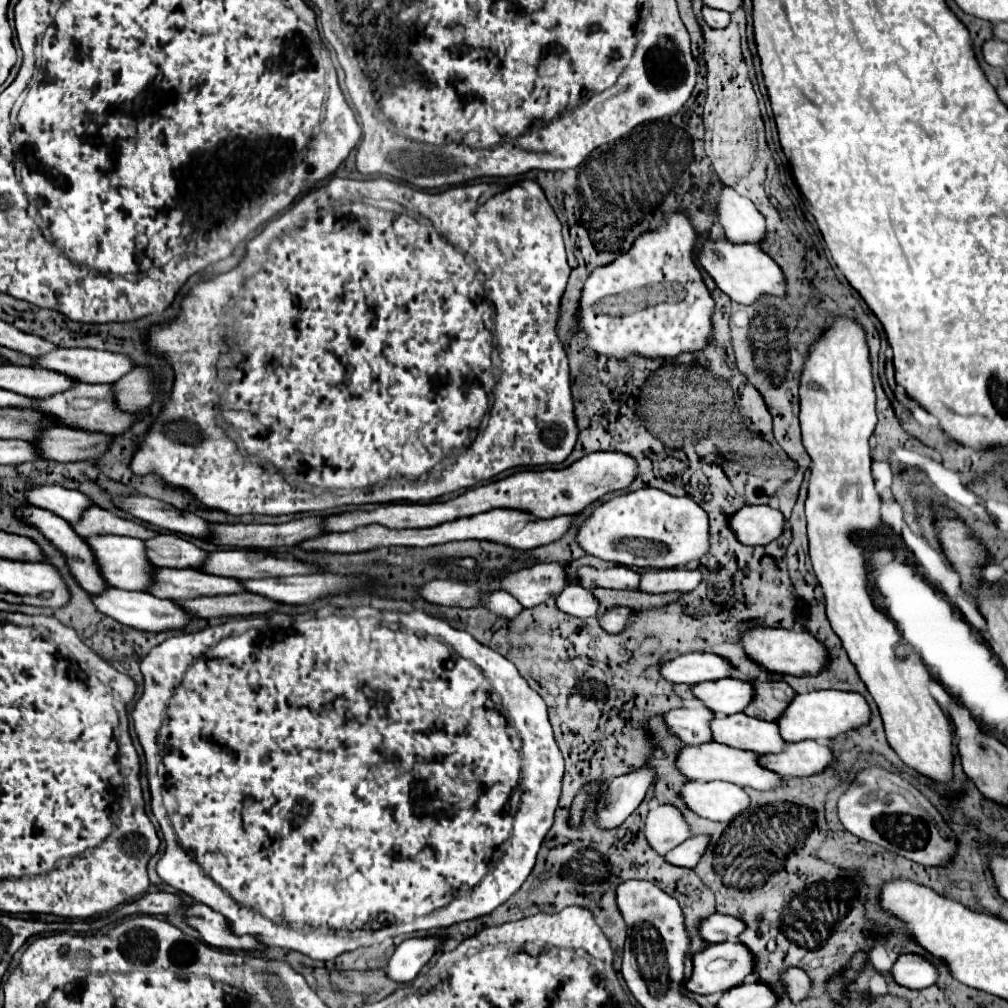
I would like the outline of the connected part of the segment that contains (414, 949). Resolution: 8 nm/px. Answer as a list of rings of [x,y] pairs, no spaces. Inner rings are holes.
[[[424,936],[424,938],[408,938],[404,940],[394,956],[390,958],[386,966],[386,974],[396,982],[410,982],[418,976],[418,972],[430,962],[430,958],[436,954],[436,948],[442,944],[444,936]]]

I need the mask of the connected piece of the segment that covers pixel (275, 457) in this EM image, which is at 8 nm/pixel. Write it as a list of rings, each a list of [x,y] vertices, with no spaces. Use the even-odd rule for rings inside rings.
[[[333,176],[333,177],[332,177],[332,179],[334,179],[334,180],[331,180],[331,181],[329,181],[329,182],[328,182],[328,183],[327,183],[327,184],[326,184],[326,185],[325,185],[325,184],[321,184],[321,185],[320,185],[320,186],[318,186],[318,187],[316,187],[316,188],[315,188],[315,189],[313,189],[313,190],[312,190],[312,191],[310,191],[310,192],[308,192],[308,193],[307,193],[307,194],[305,194],[305,195],[304,195],[304,196],[303,196],[303,197],[302,197],[302,198],[301,198],[301,199],[300,199],[300,200],[299,200],[299,201],[297,201],[297,202],[296,202],[296,203],[295,203],[295,204],[294,204],[294,205],[292,205],[292,207],[291,207],[291,208],[290,208],[290,209],[289,209],[289,210],[288,210],[288,212],[286,212],[286,214],[282,214],[282,216],[280,216],[280,218],[276,218],[276,220],[272,220],[272,222],[270,222],[270,228],[266,228],[266,230],[264,230],[264,232],[262,232],[262,234],[260,234],[260,238],[254,238],[254,240],[252,240],[252,242],[250,242],[250,248],[248,248],[248,256],[246,256],[246,258],[244,258],[244,262],[242,262],[242,264],[240,264],[240,266],[238,266],[238,268],[234,268],[234,270],[231,270],[231,271],[229,271],[229,272],[226,272],[226,273],[223,273],[223,274],[220,274],[220,275],[218,275],[218,276],[217,276],[217,277],[215,277],[215,278],[214,278],[214,280],[210,280],[210,282],[202,282],[202,284],[198,284],[198,286],[196,286],[196,288],[194,288],[194,290],[192,290],[192,292],[190,292],[190,294],[188,294],[188,296],[186,296],[186,300],[184,300],[184,302],[182,302],[182,312],[180,312],[180,316],[178,316],[178,318],[174,318],[174,320],[170,320],[170,322],[168,322],[168,324],[164,324],[164,326],[154,326],[154,328],[152,328],[152,332],[150,332],[150,336],[148,336],[148,340],[150,340],[150,346],[154,346],[154,348],[156,348],[156,352],[160,352],[160,354],[164,354],[164,356],[166,356],[166,358],[168,358],[168,360],[170,360],[170,364],[172,364],[172,366],[174,366],[174,370],[176,370],[176,382],[174,382],[174,388],[172,388],[172,394],[170,394],[170,396],[168,396],[168,398],[166,398],[166,408],[164,408],[164,410],[162,410],[162,414],[160,414],[160,416],[158,416],[158,418],[156,418],[156,422],[154,422],[154,424],[152,424],[152,428],[150,428],[150,432],[148,432],[148,436],[146,436],[146,438],[144,438],[144,442],[142,442],[142,448],[140,448],[140,450],[138,450],[138,454],[134,454],[134,460],[132,460],[132,470],[134,470],[134,474],[140,474],[140,476],[142,476],[142,474],[148,474],[148,472],[156,472],[156,474],[160,474],[160,476],[162,476],[162,478],[164,478],[164,480],[166,480],[166,482],[168,482],[168,484],[172,484],[172,486],[182,486],[182,488],[188,488],[188,490],[190,490],[190,492],[192,492],[192,494],[194,494],[194,496],[196,496],[196,498],[198,498],[198,500],[200,500],[200,502],[202,502],[202,504],[204,504],[204,506],[208,506],[208,508],[216,508],[216,510],[224,510],[224,512],[228,512],[228,514],[234,514],[234,516],[242,516],[242,514],[270,514],[270,516],[280,516],[280,514],[290,514],[290,512],[314,512],[314,510],[330,510],[330,508],[338,508],[338,506],[344,506],[344,504],[366,504],[366,502],[384,502],[384,504],[386,504],[386,502],[394,502],[394,500],[408,500],[408,502],[430,502],[430,500],[434,500],[434,498],[436,498],[436,476],[448,476],[448,475],[449,475],[449,474],[450,474],[450,472],[452,472],[452,476],[456,476],[456,480],[452,480],[452,482],[450,482],[450,483],[452,483],[452,488],[450,488],[450,486],[444,486],[444,492],[450,492],[450,490],[462,490],[462,488],[472,488],[472,486],[474,486],[474,484],[478,484],[478,482],[482,482],[482,480],[490,480],[490,478],[492,478],[492,476],[496,476],[496,474],[500,474],[500,472],[504,472],[504,470],[510,470],[510,468],[518,468],[518,466],[542,466],[542,464],[560,464],[560,462],[564,462],[564,460],[566,460],[566,458],[568,458],[568,454],[570,454],[570,452],[572,452],[572,448],[574,448],[574,444],[576,444],[576,438],[578,438],[578,428],[576,428],[576,422],[574,422],[574,404],[572,404],[572,396],[570,396],[570,376],[568,376],[568,358],[566,358],[566,352],[564,352],[564,346],[562,346],[562,342],[560,342],[560,340],[558,340],[558,336],[556,336],[556,330],[554,330],[554,326],[556,326],[556,318],[558,318],[558,306],[560,306],[560,296],[562,296],[562,292],[564,292],[564,288],[566,288],[566,282],[568,282],[568,276],[570,276],[570,266],[568,266],[568,262],[566,262],[566,252],[564,252],[564,240],[562,240],[562,224],[560,224],[560,220],[558,220],[558,218],[556,218],[556,214],[554,214],[554,210],[552,210],[552,206],[550,206],[550,204],[548,204],[548,200],[546,200],[546,194],[544,194],[544,190],[542,190],[542,186],[540,186],[540,184],[538,184],[538,182],[536,182],[536,180],[518,180],[518,182],[514,182],[514,184],[500,184],[500,182],[478,182],[478,184],[468,184],[468,186],[456,186],[456,188],[450,188],[450,190],[444,190],[444,192],[436,192],[436,194],[432,194],[432,192],[424,192],[424,190],[418,190],[418,188],[412,188],[412,186],[406,186],[406,184],[400,184],[400,182],[394,182],[394,180],[386,180],[386,178],[376,178],[376,180],[364,180],[364,182],[362,182],[362,180],[355,180],[355,179],[349,179],[349,178],[340,178],[340,177],[336,177],[336,176]],[[466,254],[468,254],[468,256],[470,256],[470,258],[472,258],[472,260],[474,260],[474,264],[476,264],[476,270],[478,270],[478,272],[480,272],[480,274],[484,274],[484,276],[486,276],[486,282],[484,282],[484,288],[482,288],[482,282],[480,282],[480,280],[478,280],[478,278],[476,278],[476,272],[474,272],[474,268],[472,268],[472,266],[470,266],[470,264],[468,264],[468,262],[466,262],[466,260],[464,260],[464,256],[466,256]],[[492,322],[494,322],[494,332],[496,332],[496,338],[498,338],[498,358],[500,358],[500,362],[502,362],[502,366],[500,366],[500,378],[498,378],[498,382],[496,382],[496,388],[494,388],[494,404],[492,404],[492,408],[490,408],[490,412],[488,412],[488,416],[486,416],[486,422],[484,422],[484,428],[482,428],[482,430],[480,430],[480,432],[478,432],[478,436],[476,436],[476,440],[472,440],[472,444],[468,444],[468,440],[470,440],[470,438],[472,438],[472,432],[474,432],[474,431],[476,431],[476,430],[478,430],[478,429],[479,429],[479,428],[480,428],[480,426],[481,426],[481,422],[482,422],[482,420],[483,420],[483,419],[484,419],[484,417],[482,417],[482,416],[484,416],[484,414],[486,414],[486,376],[484,376],[484,374],[486,374],[486,372],[488,372],[488,370],[490,370],[490,362],[492,362],[492,358],[490,358],[490,356],[492,356],[492,352],[494,352],[494,350],[496,350],[496,342],[494,342],[494,336],[492,336]],[[432,374],[436,374],[436,382],[432,382],[432,380],[430,380],[430,378],[432,378]],[[212,406],[219,406],[219,407],[220,407],[220,409],[221,409],[221,413],[220,413],[220,415],[219,415],[219,416],[218,416],[218,419],[216,419],[216,420],[215,420],[215,421],[214,421],[214,422],[213,422],[213,423],[212,423]],[[454,448],[460,448],[460,452],[456,452],[456,456],[451,456],[451,457],[449,457],[449,458],[448,458],[448,456],[450,456],[450,454],[452,454],[452,450],[454,450]],[[252,456],[258,456],[258,458],[260,458],[260,460],[266,460],[266,462],[270,462],[270,464],[274,464],[274,466],[276,466],[276,468],[280,468],[280,470],[282,470],[282,474],[298,474],[298,472],[302,472],[302,474],[306,474],[306,482],[308,482],[308,484],[310,484],[310,486],[320,486],[320,488],[370,488],[370,486],[376,486],[376,484],[382,484],[382,482],[386,482],[386,480],[390,480],[390,478],[400,478],[400,476],[406,476],[406,478],[418,478],[418,476],[420,476],[420,474],[424,474],[424,472],[428,472],[428,470],[430,470],[430,468],[432,468],[432,466],[435,466],[435,467],[434,467],[434,468],[433,468],[433,470],[432,470],[432,471],[431,471],[431,472],[428,472],[428,476],[424,476],[424,480],[396,480],[396,484],[390,484],[390,486],[380,486],[380,488],[372,488],[372,490],[364,490],[364,492],[362,492],[362,490],[352,490],[352,492],[350,492],[350,494],[342,494],[342,496],[336,496],[336,494],[334,494],[334,492],[326,492],[326,494],[320,494],[320,496],[318,496],[318,494],[314,494],[314,492],[312,492],[312,490],[310,490],[310,488],[304,488],[304,490],[302,490],[302,488],[294,488],[294,486],[292,486],[292,482],[290,482],[290,478],[288,478],[288,480],[284,480],[284,476],[276,476],[276,472],[264,472],[264,468],[260,468],[260,464],[256,464],[256,460],[252,460]]]

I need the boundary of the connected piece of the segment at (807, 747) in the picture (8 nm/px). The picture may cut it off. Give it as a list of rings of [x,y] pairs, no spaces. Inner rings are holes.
[[[802,740],[789,743],[780,754],[760,756],[760,764],[772,768],[780,776],[814,776],[824,772],[834,760],[834,750],[828,744]]]

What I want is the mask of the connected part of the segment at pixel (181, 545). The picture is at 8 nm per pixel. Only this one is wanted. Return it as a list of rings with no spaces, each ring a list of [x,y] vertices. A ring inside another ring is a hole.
[[[160,534],[146,542],[148,560],[160,568],[194,568],[200,570],[208,552],[194,546],[178,534]]]

